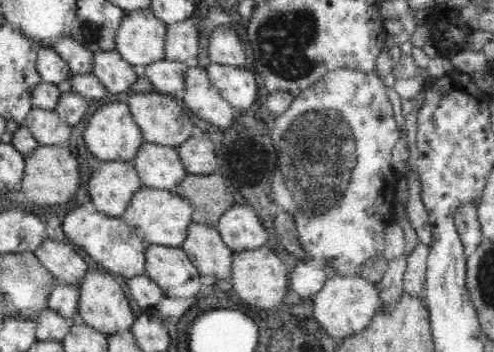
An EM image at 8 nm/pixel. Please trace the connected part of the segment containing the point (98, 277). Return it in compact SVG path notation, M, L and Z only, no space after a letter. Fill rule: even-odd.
M89 270L85 273L79 284L79 315L85 321L85 325L91 326L94 330L105 335L117 334L123 330L130 330L135 321L131 304L125 297L121 286L102 270Z

